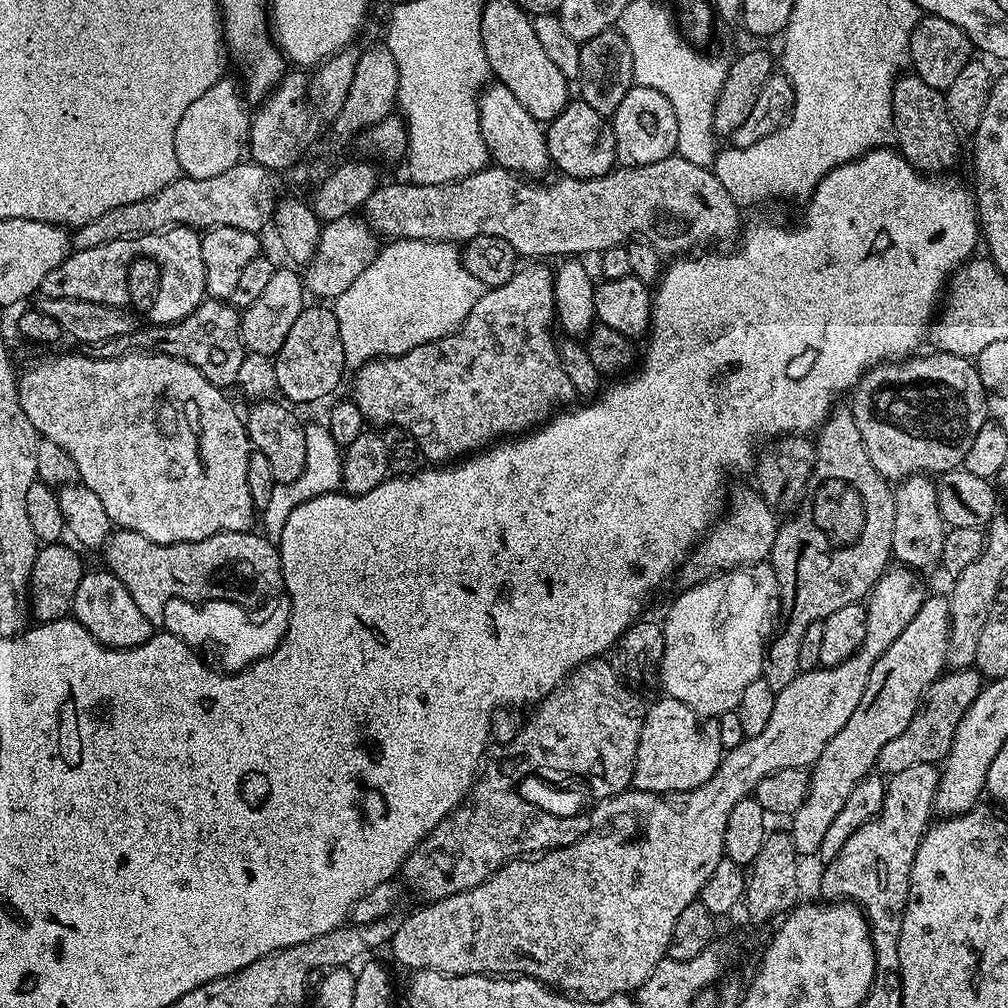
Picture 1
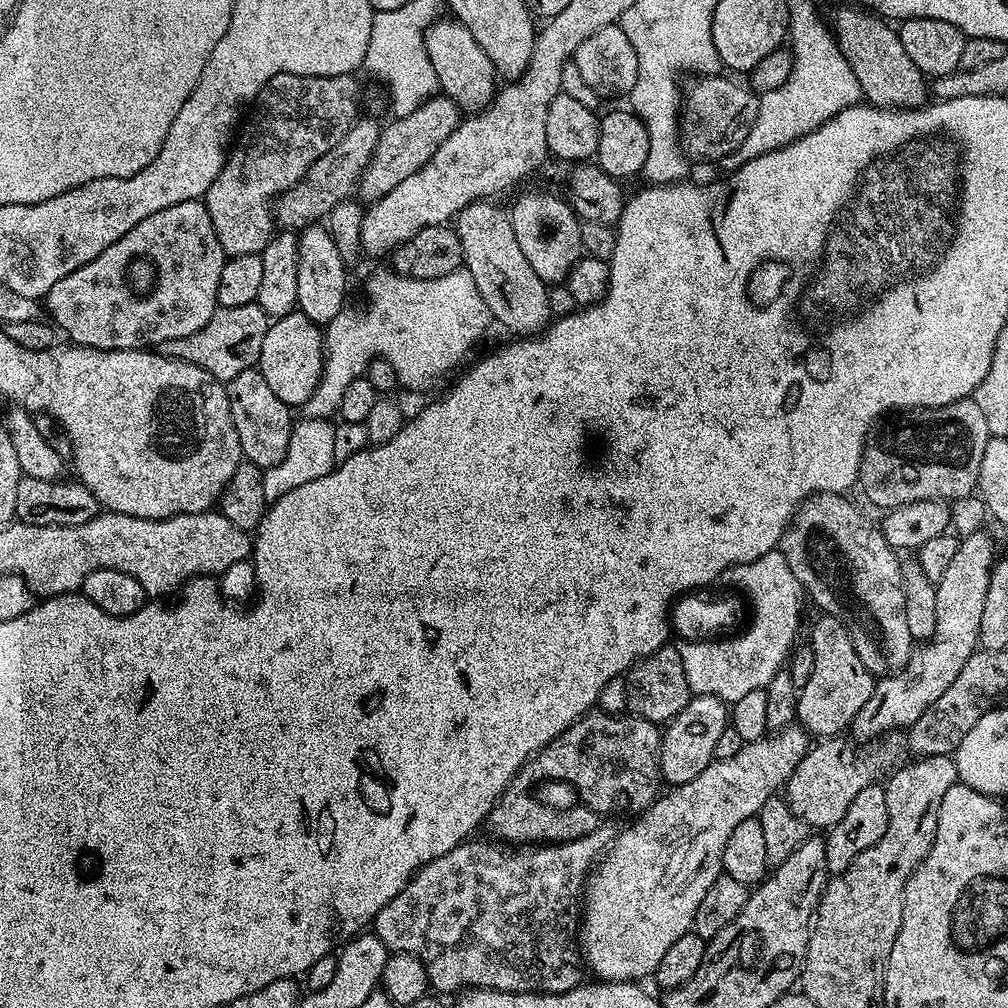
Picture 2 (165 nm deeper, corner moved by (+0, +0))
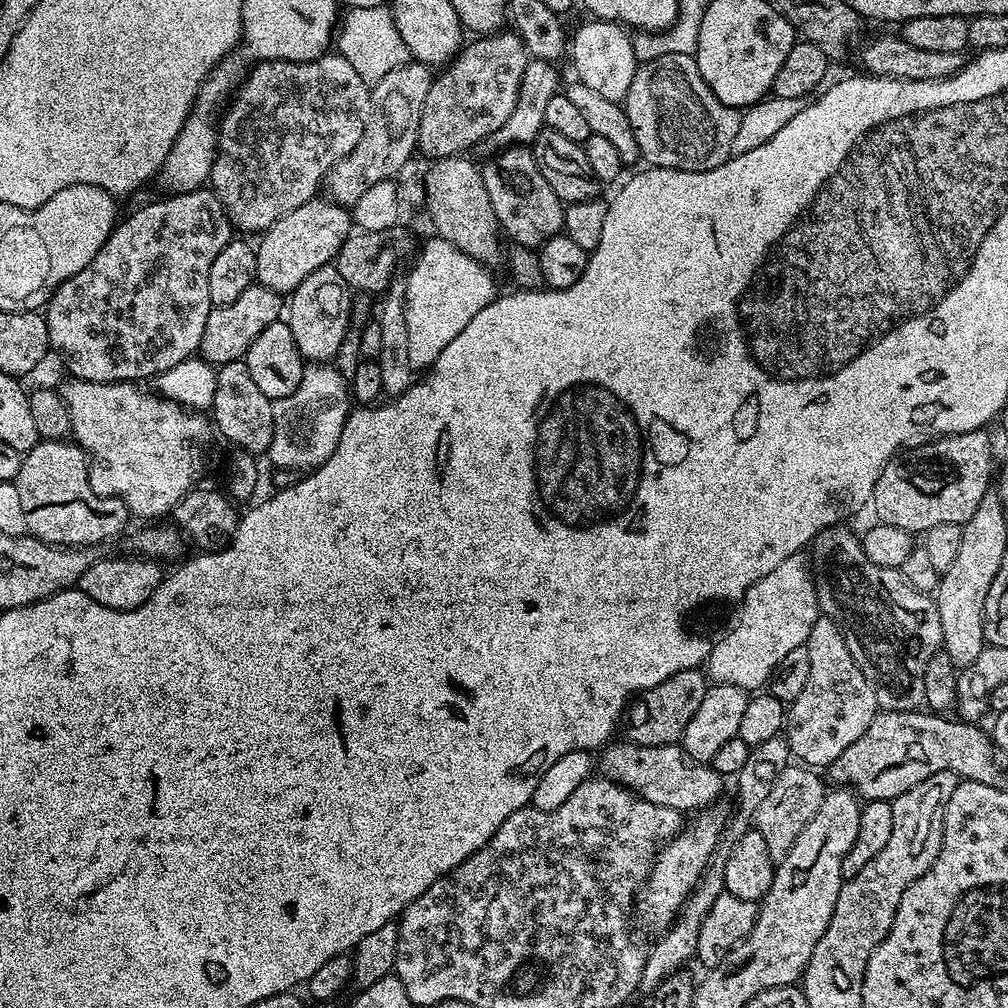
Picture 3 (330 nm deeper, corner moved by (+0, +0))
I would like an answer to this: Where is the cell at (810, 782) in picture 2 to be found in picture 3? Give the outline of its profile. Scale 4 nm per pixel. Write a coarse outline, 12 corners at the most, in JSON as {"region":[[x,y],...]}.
{"region":[[877,711],[827,775],[861,801],[953,772],[993,783],[972,722]]}

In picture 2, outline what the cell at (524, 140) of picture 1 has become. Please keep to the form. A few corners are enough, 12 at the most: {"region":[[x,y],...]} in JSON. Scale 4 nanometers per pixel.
{"region":[[455,18],[424,33],[439,91],[483,112],[498,73]]}

